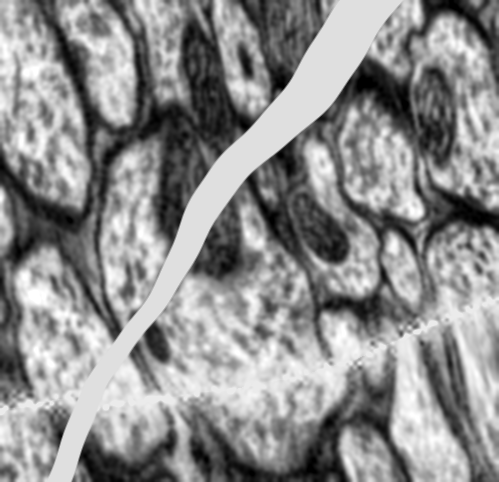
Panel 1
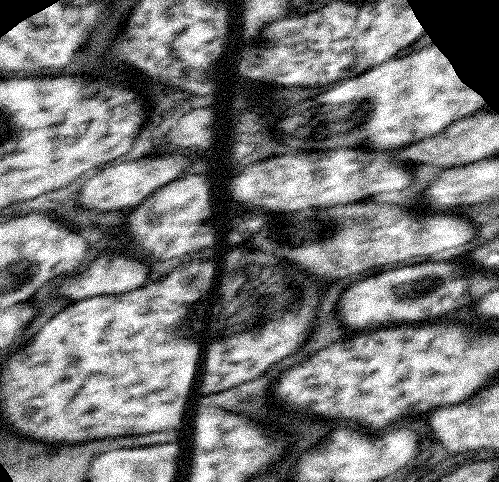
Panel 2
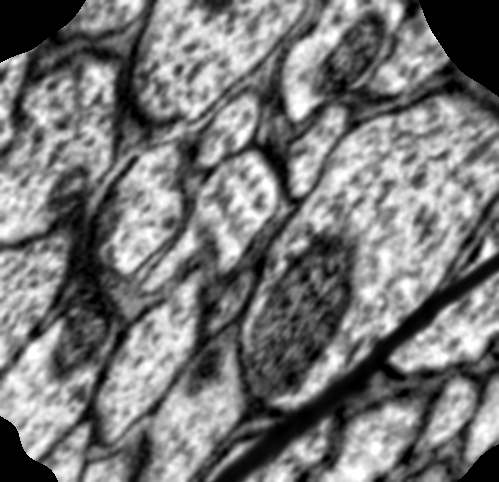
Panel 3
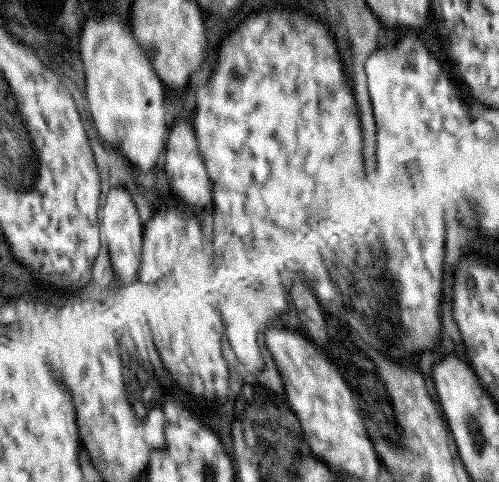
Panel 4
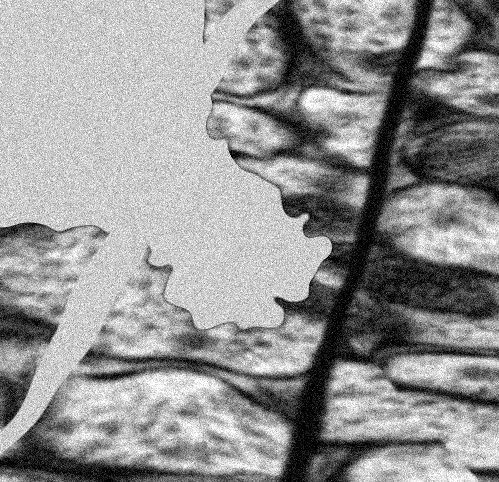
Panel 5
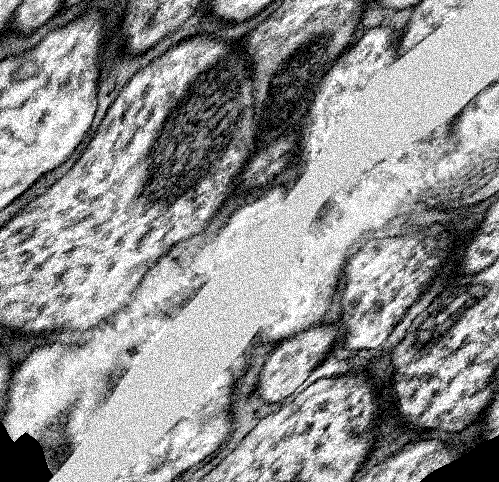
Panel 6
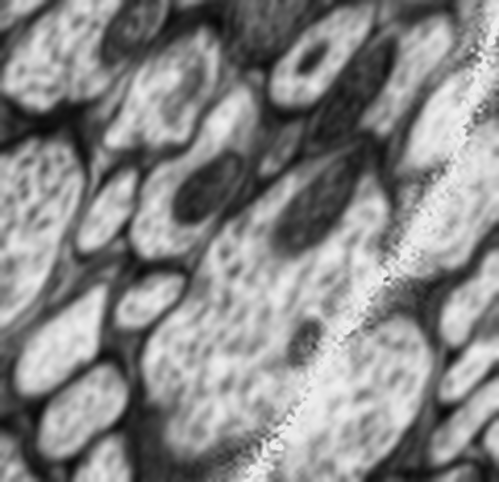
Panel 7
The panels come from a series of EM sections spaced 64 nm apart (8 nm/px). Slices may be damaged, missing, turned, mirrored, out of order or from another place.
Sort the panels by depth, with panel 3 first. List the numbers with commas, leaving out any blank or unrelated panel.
3, 2, 6, 4, 5, 1, 7

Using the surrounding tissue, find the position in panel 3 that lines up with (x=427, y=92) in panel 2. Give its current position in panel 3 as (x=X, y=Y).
(x=21, y=425)

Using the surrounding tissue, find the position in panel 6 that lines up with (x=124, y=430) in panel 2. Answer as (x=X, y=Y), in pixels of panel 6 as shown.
(x=20, y=216)

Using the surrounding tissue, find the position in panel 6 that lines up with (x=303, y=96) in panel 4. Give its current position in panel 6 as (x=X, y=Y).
(x=39, y=248)

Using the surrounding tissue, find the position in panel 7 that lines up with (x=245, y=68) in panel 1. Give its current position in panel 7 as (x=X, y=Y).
(x=310, y=67)

